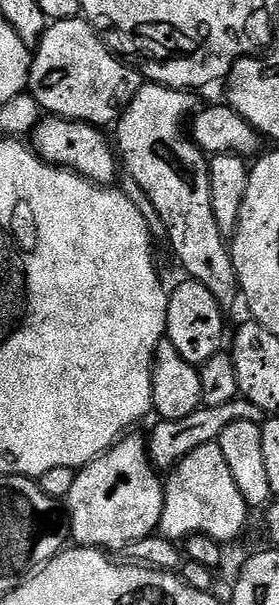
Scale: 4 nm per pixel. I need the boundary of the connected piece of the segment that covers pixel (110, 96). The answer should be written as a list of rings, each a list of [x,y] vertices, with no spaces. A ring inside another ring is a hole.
[[[83,17],[54,20],[46,28],[33,56],[26,90],[44,112],[56,118],[96,127],[114,124],[145,83],[141,73],[114,55],[97,29]]]

